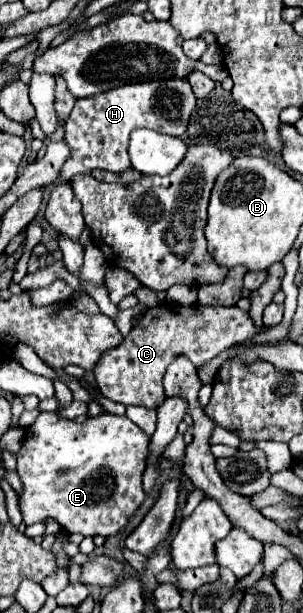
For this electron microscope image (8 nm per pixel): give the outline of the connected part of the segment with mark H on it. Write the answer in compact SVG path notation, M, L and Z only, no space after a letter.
M187 79L145 81L105 91L97 97L77 99L67 123L65 141L71 147L71 157L61 169L63 181L69 181L77 173L91 173L91 169L125 171L129 169L127 143L129 133L137 127L149 127L173 137L181 137L187 131L191 111L195 109L195 95Z

